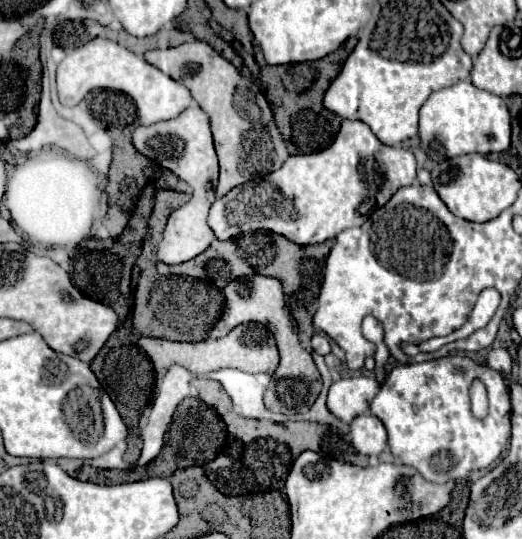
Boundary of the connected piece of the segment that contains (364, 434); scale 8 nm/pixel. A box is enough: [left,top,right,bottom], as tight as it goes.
[351,413,387,455]

